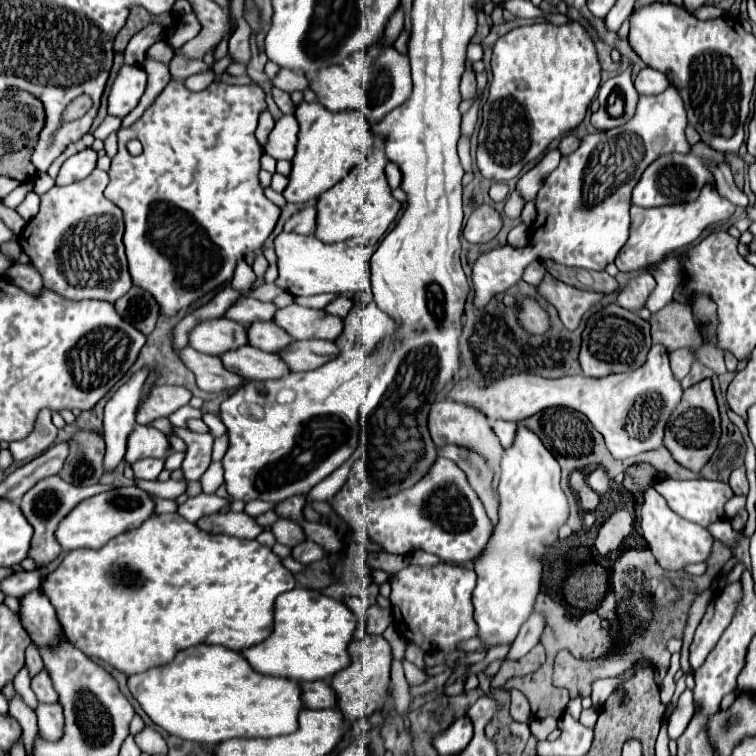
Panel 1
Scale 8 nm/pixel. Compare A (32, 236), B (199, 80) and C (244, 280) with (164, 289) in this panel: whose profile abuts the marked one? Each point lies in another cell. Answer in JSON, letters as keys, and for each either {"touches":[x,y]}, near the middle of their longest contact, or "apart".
{"A":{"touches":[123,227]},"B":{"touches":[196,91]},"C":{"touches":[235,267]}}

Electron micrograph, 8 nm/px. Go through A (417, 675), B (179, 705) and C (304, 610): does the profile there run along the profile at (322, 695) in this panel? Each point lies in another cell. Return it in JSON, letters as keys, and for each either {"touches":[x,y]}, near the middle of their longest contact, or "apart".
{"A":"apart","B":{"touches":[299,692]},"C":{"touches":[315,679]}}

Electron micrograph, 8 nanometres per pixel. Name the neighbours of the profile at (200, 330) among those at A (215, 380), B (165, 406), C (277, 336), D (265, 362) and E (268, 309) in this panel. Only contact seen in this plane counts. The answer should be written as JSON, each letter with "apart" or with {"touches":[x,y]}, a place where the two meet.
{"A":{"touches":[201,351]},"B":"apart","C":{"touches":[246,334]},"D":{"touches":[232,349]},"E":{"touches":[234,321]}}

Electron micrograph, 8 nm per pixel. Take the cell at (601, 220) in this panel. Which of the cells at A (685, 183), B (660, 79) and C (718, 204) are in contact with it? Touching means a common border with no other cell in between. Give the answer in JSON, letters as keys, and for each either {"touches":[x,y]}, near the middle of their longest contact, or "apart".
{"A":{"touches":[650,163]},"B":{"touches":[655,94]},"C":{"touches":[628,232]}}

